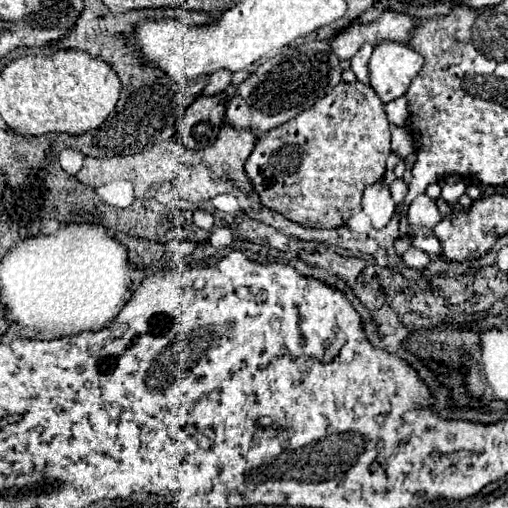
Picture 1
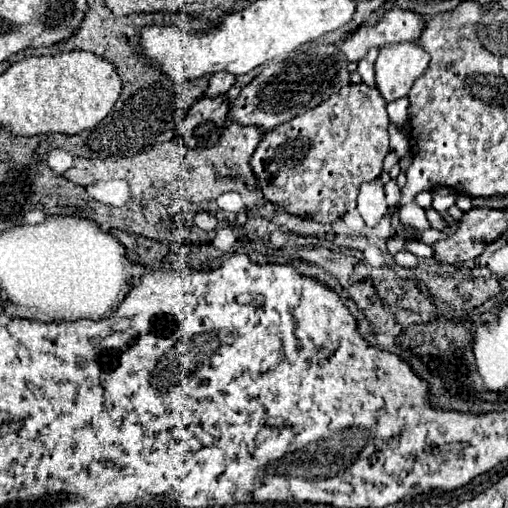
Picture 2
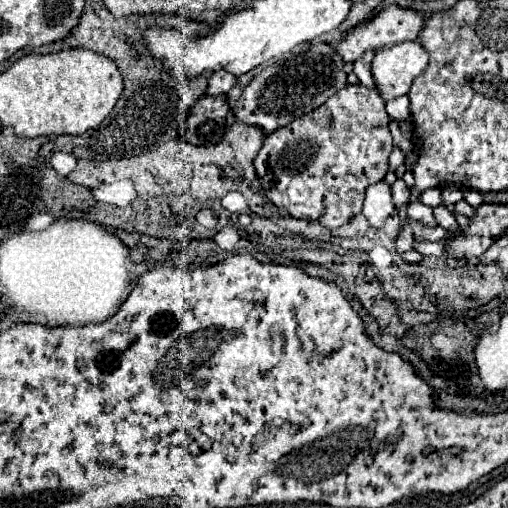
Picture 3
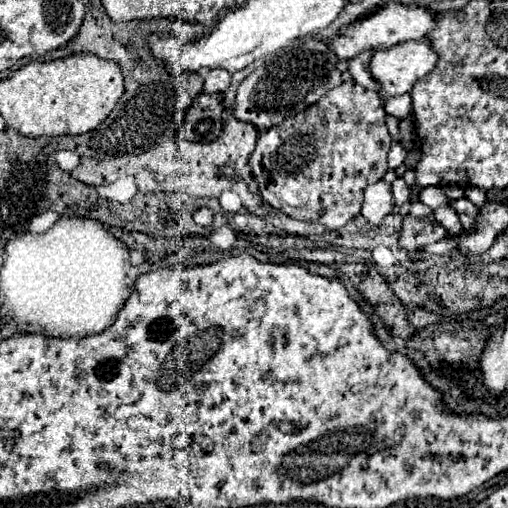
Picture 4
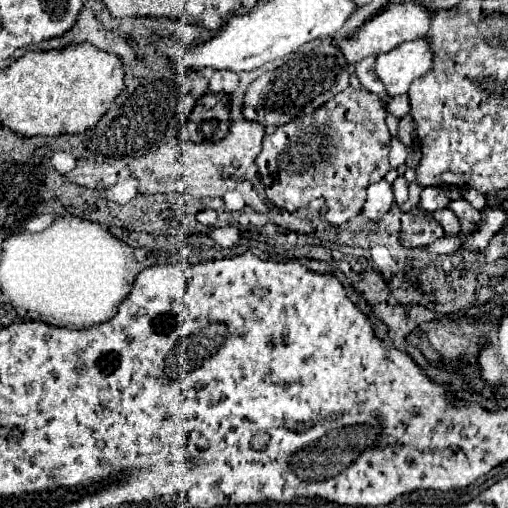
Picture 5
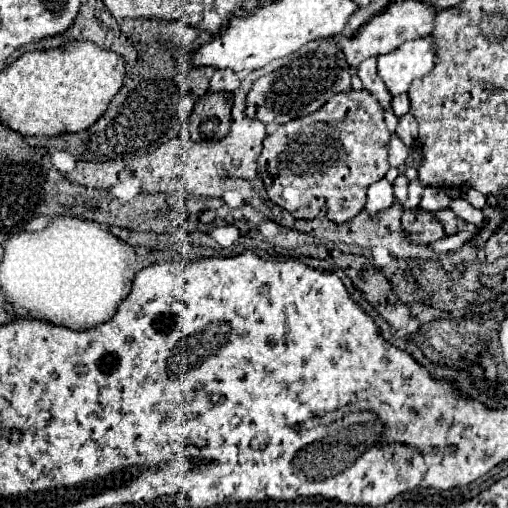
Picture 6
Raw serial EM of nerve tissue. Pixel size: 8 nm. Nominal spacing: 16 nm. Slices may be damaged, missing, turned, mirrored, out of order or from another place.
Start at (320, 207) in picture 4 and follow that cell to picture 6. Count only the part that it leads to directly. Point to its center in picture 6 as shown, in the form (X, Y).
(320, 166)

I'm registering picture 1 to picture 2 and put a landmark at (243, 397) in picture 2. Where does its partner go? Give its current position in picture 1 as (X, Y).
(240, 395)

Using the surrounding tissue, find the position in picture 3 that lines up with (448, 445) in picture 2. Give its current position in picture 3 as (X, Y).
(446, 449)

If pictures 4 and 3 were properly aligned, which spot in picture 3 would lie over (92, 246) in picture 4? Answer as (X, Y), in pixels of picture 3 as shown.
(91, 244)

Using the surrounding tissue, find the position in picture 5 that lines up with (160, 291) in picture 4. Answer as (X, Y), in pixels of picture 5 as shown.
(164, 287)

